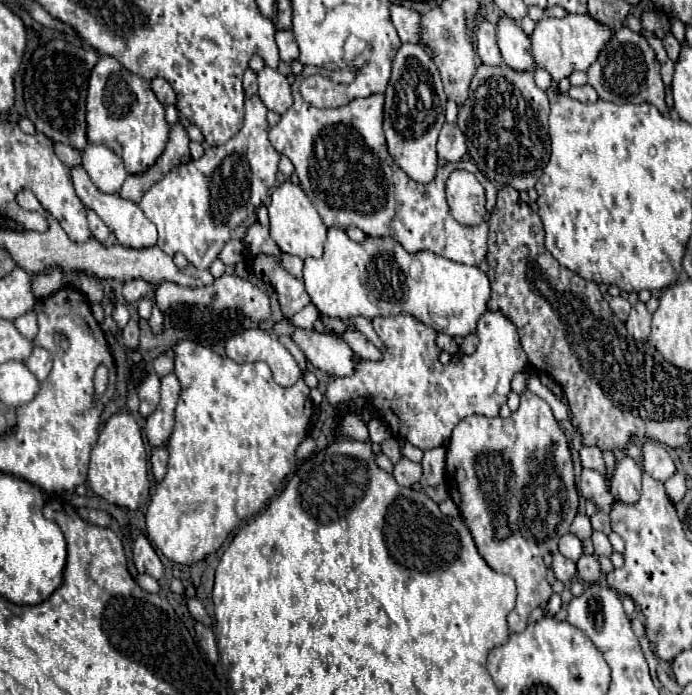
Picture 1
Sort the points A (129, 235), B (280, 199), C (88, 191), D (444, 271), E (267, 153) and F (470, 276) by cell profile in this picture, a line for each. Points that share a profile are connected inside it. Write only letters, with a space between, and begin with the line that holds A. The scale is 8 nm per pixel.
A C
B
D F
E

